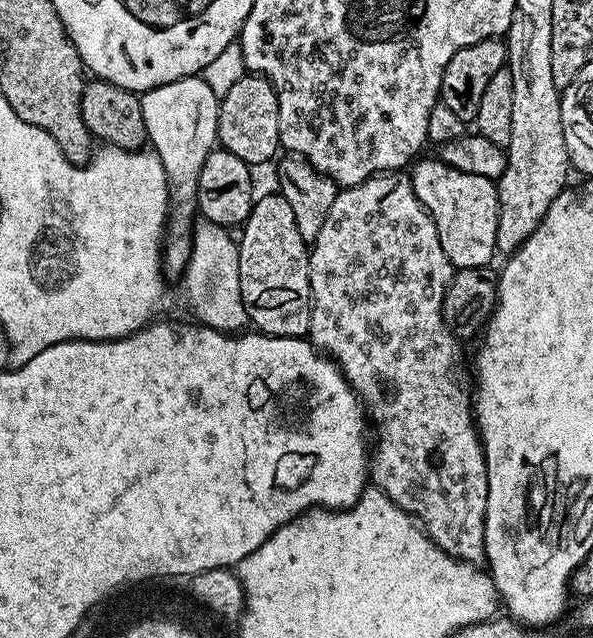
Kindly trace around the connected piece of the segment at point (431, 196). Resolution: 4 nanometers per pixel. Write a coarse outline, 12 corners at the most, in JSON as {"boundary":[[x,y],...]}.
{"boundary":[[438,157],[412,188],[456,269],[497,254],[497,184]]}

